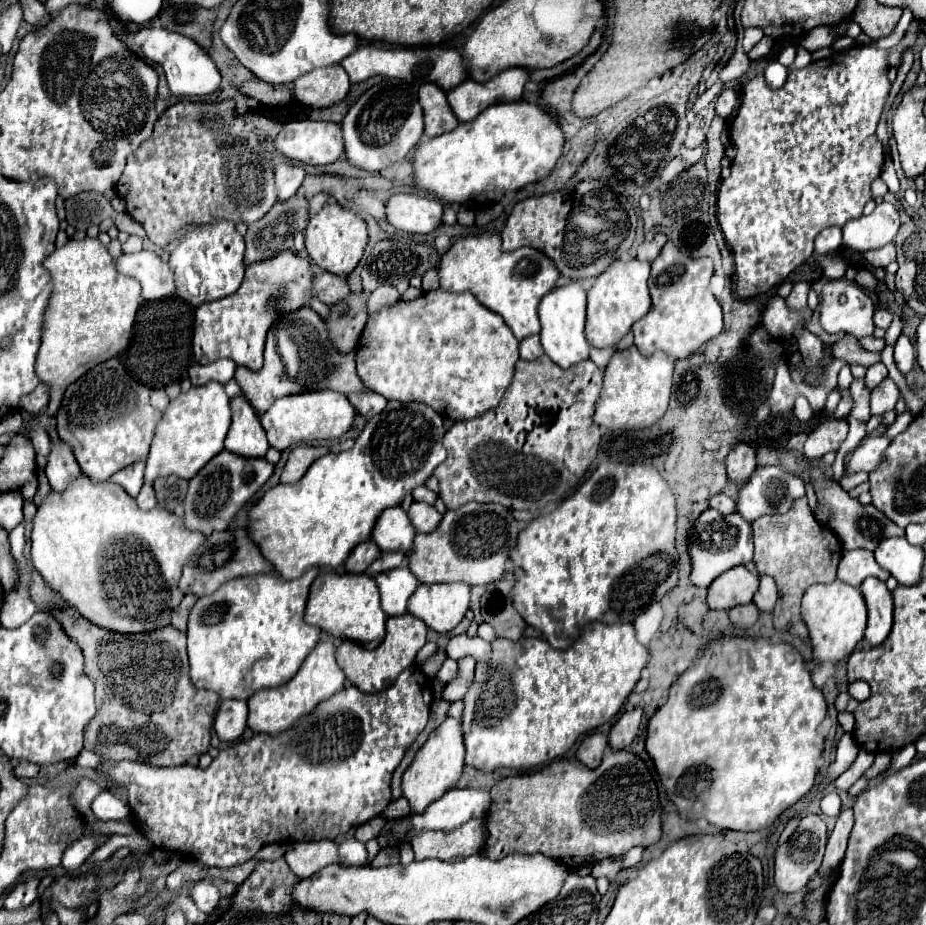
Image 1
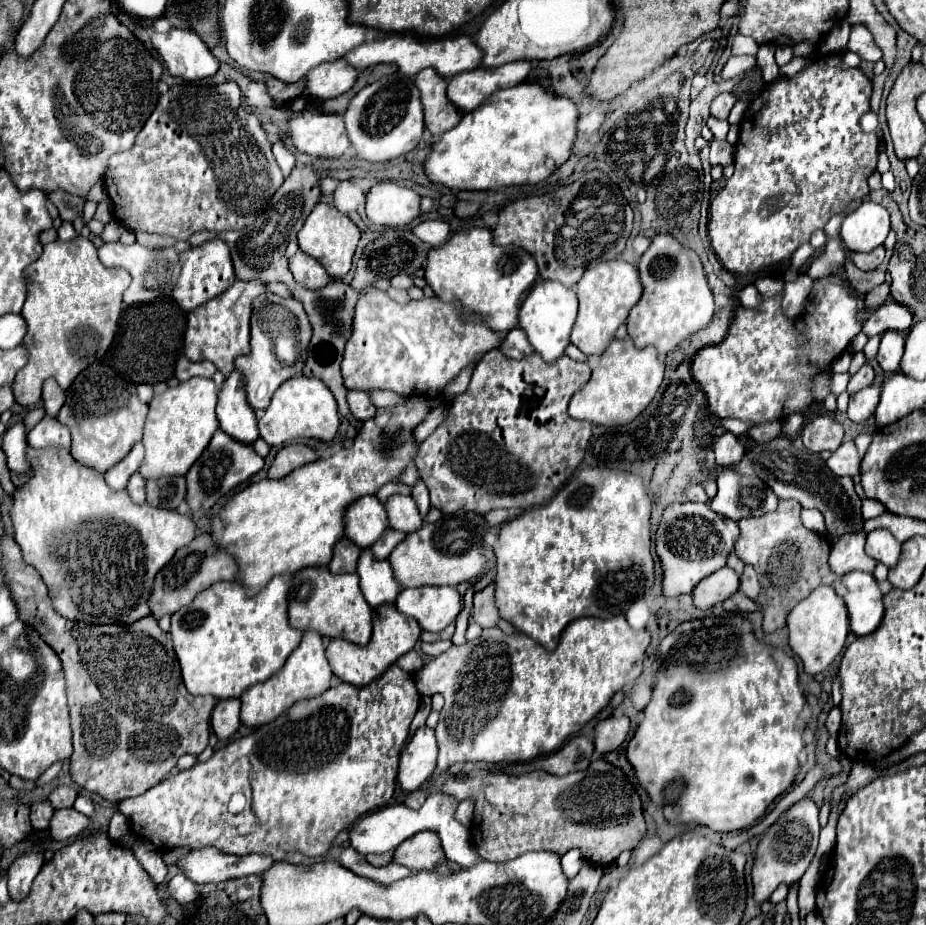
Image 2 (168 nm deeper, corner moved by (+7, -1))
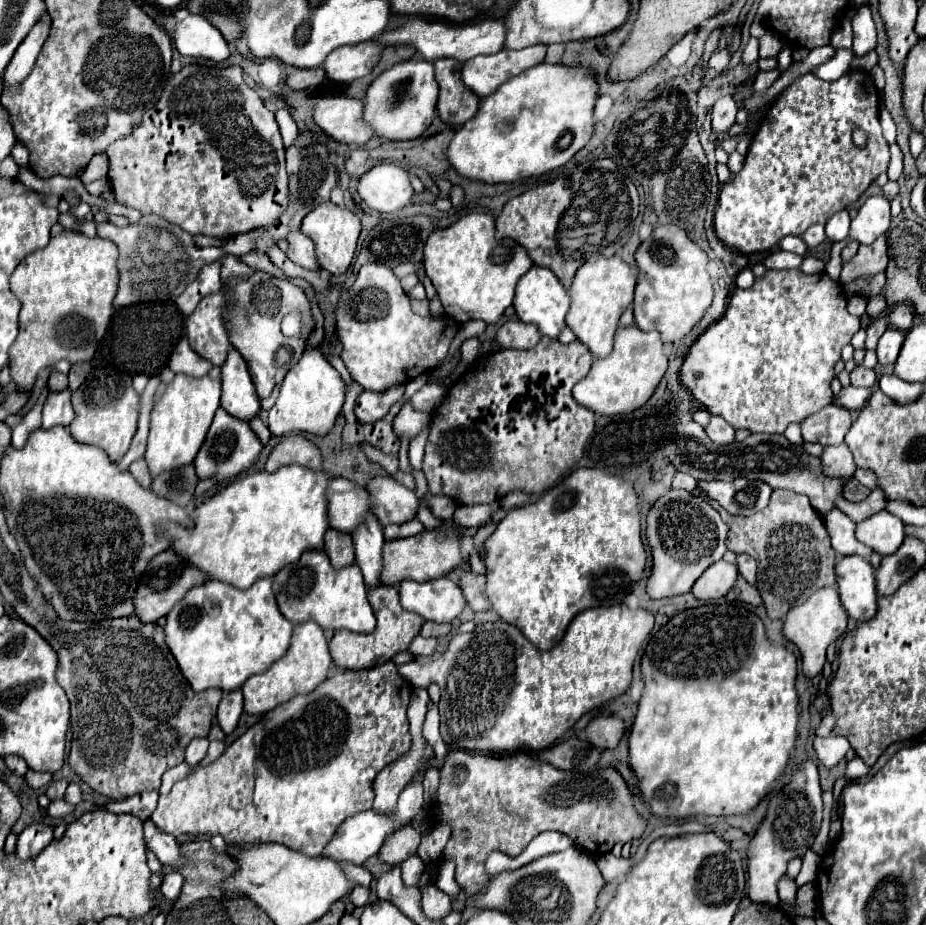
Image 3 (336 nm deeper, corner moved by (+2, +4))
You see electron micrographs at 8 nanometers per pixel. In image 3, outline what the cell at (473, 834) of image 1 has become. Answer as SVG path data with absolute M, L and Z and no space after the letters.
M407 824L401 828L401 832L393 832L391 836L387 836L377 856L381 862L395 866L407 856L417 854L417 848L419 848L419 832L411 824Z

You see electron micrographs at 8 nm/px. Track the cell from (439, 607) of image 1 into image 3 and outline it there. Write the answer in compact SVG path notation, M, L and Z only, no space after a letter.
M447 576L429 582L403 580L399 594L405 610L415 612L423 616L423 620L431 622L453 622L465 608L461 588Z

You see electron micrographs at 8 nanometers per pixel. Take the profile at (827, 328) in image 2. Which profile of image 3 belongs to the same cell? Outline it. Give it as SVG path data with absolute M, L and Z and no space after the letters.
M767 270L765 274L765 278L755 278L751 288L737 288L733 292L725 314L689 348L679 378L711 414L723 414L733 428L745 428L751 434L783 434L791 422L801 422L805 416L833 402L833 366L841 358L841 348L849 344L853 334L861 328L861 322L847 312L843 286L831 282L825 272L803 274L801 270Z

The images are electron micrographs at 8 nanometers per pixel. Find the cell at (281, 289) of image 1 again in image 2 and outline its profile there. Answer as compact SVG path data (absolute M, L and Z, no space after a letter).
M236 279L230 289L226 289L220 297L200 305L198 309L187 314L186 335L184 335L184 351L190 361L212 361L218 365L218 371L230 375L234 369L234 359L238 355L250 353L250 317L252 317L252 301L264 295L268 287L260 281L240 281Z

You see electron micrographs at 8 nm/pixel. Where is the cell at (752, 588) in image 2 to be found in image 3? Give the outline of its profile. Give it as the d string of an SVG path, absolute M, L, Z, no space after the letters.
M739 554L739 556L737 556L737 570L739 570L739 574L741 574L745 580L749 580L749 584L755 584L757 564L755 564L755 560L753 560L751 556Z

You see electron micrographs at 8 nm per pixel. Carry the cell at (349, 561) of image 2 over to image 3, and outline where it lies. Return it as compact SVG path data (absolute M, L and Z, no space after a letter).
M329 528L325 532L325 546L323 550L327 552L333 568L343 568L355 562L355 552L353 552L353 542L347 532L337 532Z

